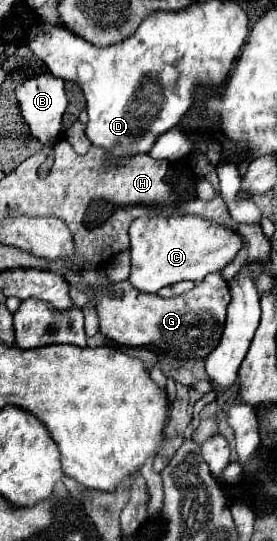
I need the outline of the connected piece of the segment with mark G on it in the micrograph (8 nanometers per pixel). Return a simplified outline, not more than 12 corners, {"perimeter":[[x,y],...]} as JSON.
{"perimeter":[[100,271],[66,275],[124,347],[204,359],[231,299],[218,273],[170,299]]}

